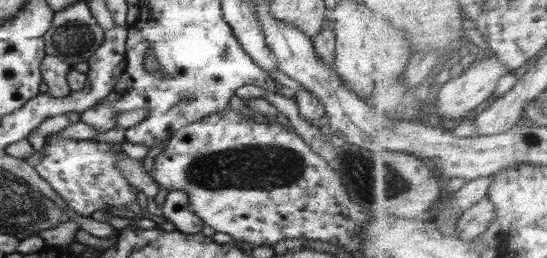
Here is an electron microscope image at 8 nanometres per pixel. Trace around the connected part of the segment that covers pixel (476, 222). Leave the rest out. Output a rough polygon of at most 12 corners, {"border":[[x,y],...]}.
{"border":[[488,197],[463,213],[456,227],[462,240],[473,241],[498,220]]}

